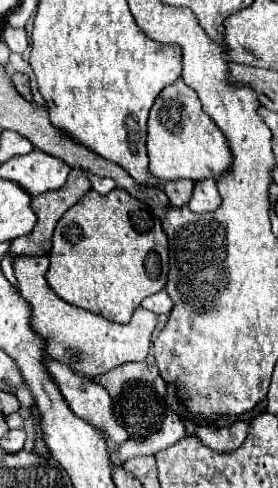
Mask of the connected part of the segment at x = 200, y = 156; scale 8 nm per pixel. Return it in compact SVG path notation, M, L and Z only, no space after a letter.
M182 79L168 85L152 105L148 117L146 151L150 159L148 171L160 181L218 179L232 163L222 131L218 131L214 121L202 111L196 93Z

